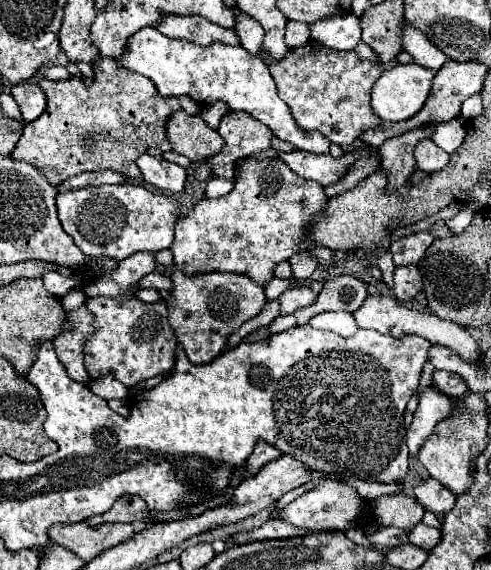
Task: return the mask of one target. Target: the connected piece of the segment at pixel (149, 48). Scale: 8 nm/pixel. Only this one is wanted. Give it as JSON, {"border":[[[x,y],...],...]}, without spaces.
{"border":[[[142,28],[126,42],[126,50],[116,58],[120,66],[130,72],[138,72],[154,82],[160,96],[190,96],[200,104],[214,104],[222,100],[232,112],[248,112],[252,118],[268,126],[276,138],[290,142],[296,150],[312,154],[328,154],[330,142],[320,132],[298,130],[286,102],[278,98],[276,84],[262,60],[248,54],[242,46],[228,46],[214,42],[210,46],[196,46],[186,40],[174,40],[158,32],[156,28]]]}

